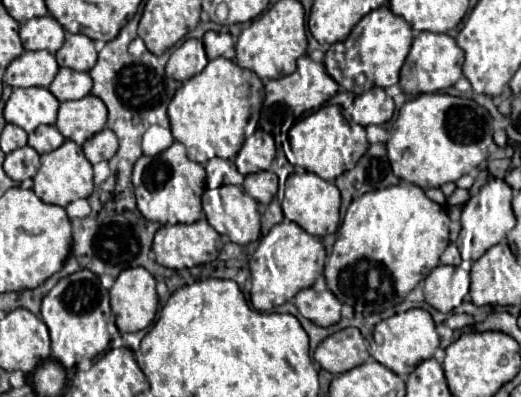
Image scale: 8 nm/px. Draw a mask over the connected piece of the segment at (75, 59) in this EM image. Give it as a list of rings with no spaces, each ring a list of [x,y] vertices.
[[[66,34],[64,46],[56,52],[56,62],[76,72],[88,72],[96,64],[94,42],[84,34]]]

